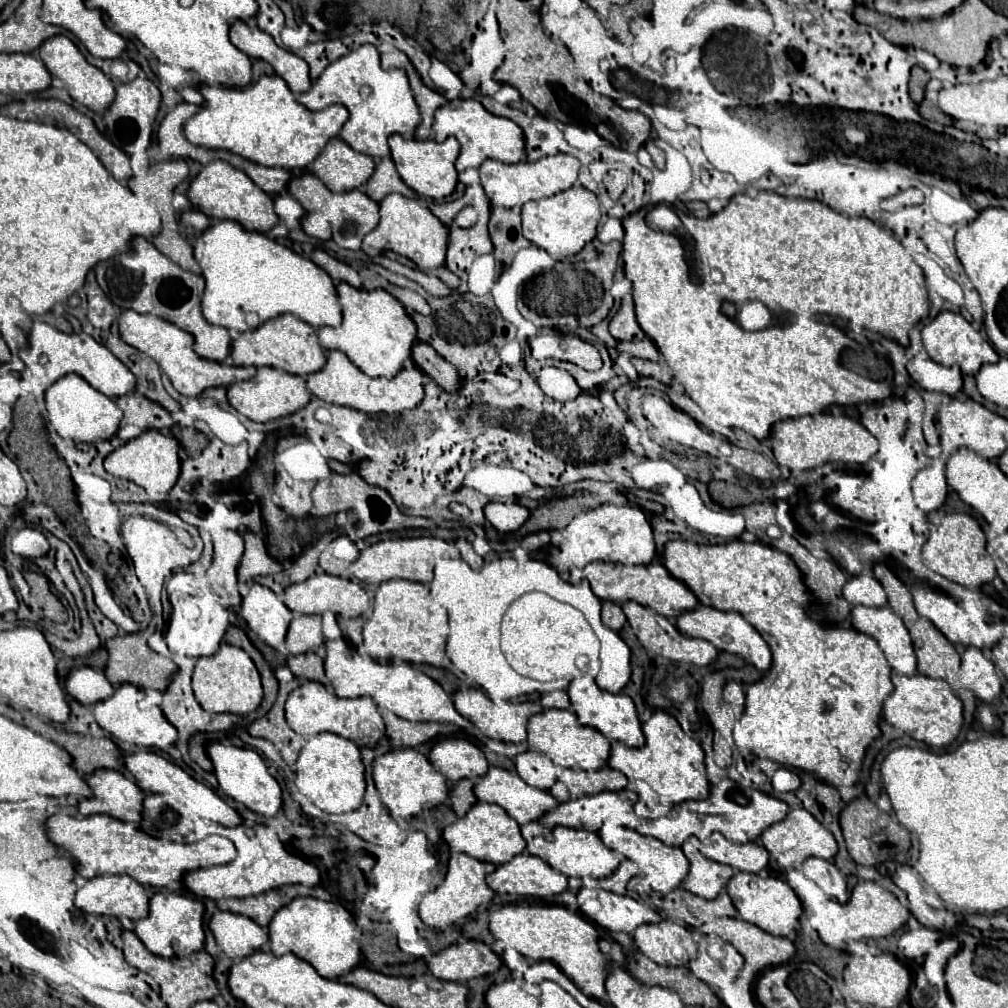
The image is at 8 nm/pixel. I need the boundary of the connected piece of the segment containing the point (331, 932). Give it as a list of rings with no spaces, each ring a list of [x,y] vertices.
[[[313,896],[293,898],[273,914],[267,928],[269,942],[263,945],[262,950],[273,952],[275,956],[293,952],[297,958],[309,962],[323,978],[337,978],[351,970],[359,960],[359,924],[337,902],[325,902]]]

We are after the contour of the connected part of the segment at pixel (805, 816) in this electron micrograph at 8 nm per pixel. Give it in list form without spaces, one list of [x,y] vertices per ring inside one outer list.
[[[791,808],[787,818],[773,822],[771,826],[767,826],[767,830],[763,830],[761,840],[763,840],[763,846],[769,850],[771,858],[777,860],[783,868],[797,866],[807,856],[819,856],[827,860],[827,858],[833,858],[837,852],[837,842],[831,836],[831,832],[819,820],[815,820],[815,816],[811,816],[805,808]]]

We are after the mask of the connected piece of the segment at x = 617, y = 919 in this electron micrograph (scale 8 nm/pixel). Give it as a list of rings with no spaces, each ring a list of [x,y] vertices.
[[[593,890],[599,902],[599,912],[591,916],[599,926],[613,932],[633,932],[637,926],[647,922],[657,922],[661,916],[651,906],[637,902],[631,896],[621,896],[609,890]]]

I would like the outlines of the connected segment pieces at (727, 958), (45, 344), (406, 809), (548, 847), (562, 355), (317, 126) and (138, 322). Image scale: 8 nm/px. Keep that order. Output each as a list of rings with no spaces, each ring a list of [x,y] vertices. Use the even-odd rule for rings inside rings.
[[[705,938],[697,946],[697,956],[687,964],[687,968],[695,974],[695,978],[703,980],[711,988],[717,988],[725,982],[731,982],[741,966],[743,966],[743,958],[739,956],[739,952],[731,944],[727,944],[727,952],[721,960],[711,958],[707,952],[707,940]]]
[[[35,322],[29,342],[31,348],[23,350],[19,356],[25,362],[25,366],[33,372],[33,376],[41,378],[47,384],[55,382],[59,376],[67,372],[75,372],[81,378],[85,378],[95,390],[113,398],[131,392],[135,386],[135,376],[125,368],[125,364],[87,334],[65,334],[45,322]]]
[[[411,748],[391,750],[373,760],[373,782],[381,802],[391,810],[395,818],[407,818],[421,810],[437,806],[447,796],[445,776],[419,752]]]
[[[555,828],[551,842],[541,838],[541,836],[535,836],[527,844],[527,852],[543,858],[553,870],[559,870],[565,876],[575,876],[575,878],[587,878],[589,876],[589,878],[595,878],[595,880],[611,876],[623,860],[621,854],[603,846],[603,842],[599,840],[599,836],[595,832],[571,830],[571,828]]]
[[[537,334],[529,340],[529,346],[533,350],[533,356],[539,360],[571,360],[585,370],[597,370],[603,364],[599,350],[575,334]]]
[[[263,74],[255,82],[243,88],[221,86],[195,86],[203,94],[199,112],[195,112],[183,124],[183,136],[195,146],[207,146],[211,150],[231,150],[261,166],[277,166],[285,170],[309,166],[329,138],[337,136],[347,110],[341,104],[327,106],[317,112],[309,112],[295,102],[287,84],[275,74]]]
[[[129,308],[121,310],[121,314],[117,318],[117,332],[125,344],[139,348],[149,358],[153,358],[159,364],[159,368],[167,374],[173,388],[183,396],[197,398],[203,390],[207,390],[211,386],[229,386],[235,380],[233,366],[203,360],[203,358],[195,356],[195,352],[191,350],[191,342],[193,342],[191,334],[187,334],[185,330],[181,330],[181,328],[177,328],[177,326],[157,318],[157,316],[139,314],[139,312],[129,310]]]

